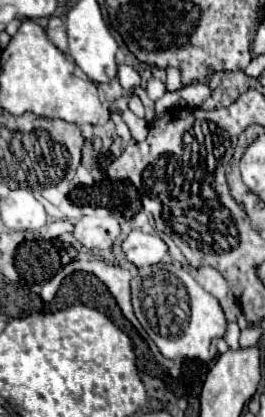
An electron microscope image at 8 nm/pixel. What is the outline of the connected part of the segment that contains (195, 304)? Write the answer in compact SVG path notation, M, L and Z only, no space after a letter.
M157 263L137 269L131 283L135 317L167 359L213 361L217 339L225 335L225 315L219 301L209 295L181 265Z

